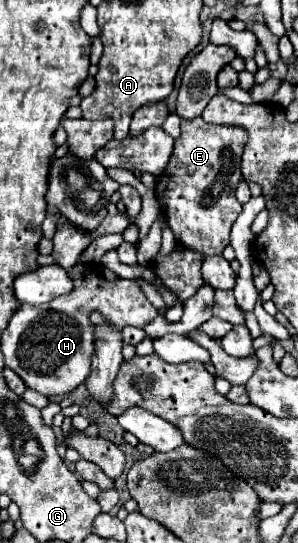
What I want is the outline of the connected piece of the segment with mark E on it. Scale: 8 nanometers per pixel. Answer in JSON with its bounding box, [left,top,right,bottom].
[156,116,248,256]

